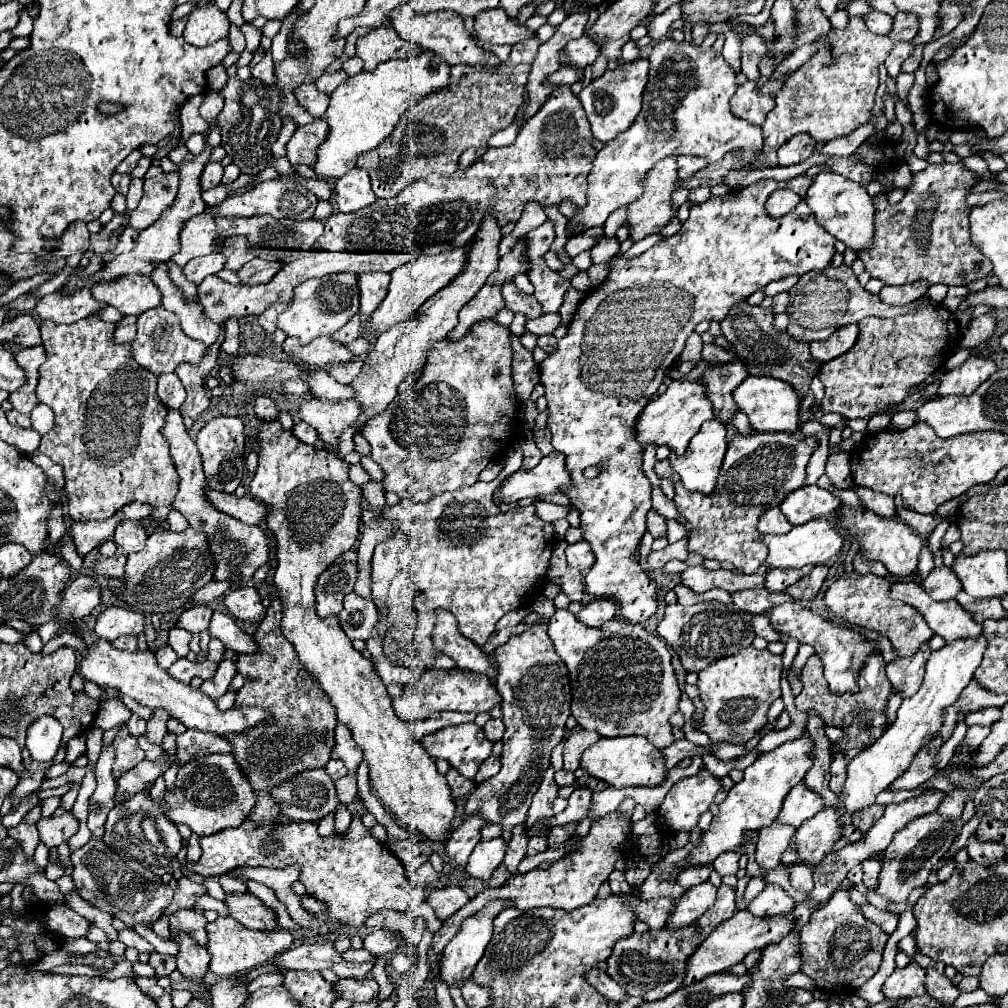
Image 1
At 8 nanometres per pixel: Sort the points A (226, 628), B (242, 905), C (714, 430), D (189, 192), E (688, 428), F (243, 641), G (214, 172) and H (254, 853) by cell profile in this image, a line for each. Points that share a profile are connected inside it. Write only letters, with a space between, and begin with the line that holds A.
A F
B
C
D
E
G
H

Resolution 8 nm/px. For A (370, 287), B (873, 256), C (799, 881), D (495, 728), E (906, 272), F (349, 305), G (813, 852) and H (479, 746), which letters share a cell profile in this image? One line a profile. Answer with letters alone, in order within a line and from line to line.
A
B E
C
D
F
G
H

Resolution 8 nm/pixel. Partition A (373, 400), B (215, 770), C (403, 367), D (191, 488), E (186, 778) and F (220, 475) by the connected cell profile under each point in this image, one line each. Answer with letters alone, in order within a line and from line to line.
A C
B E
D
F

